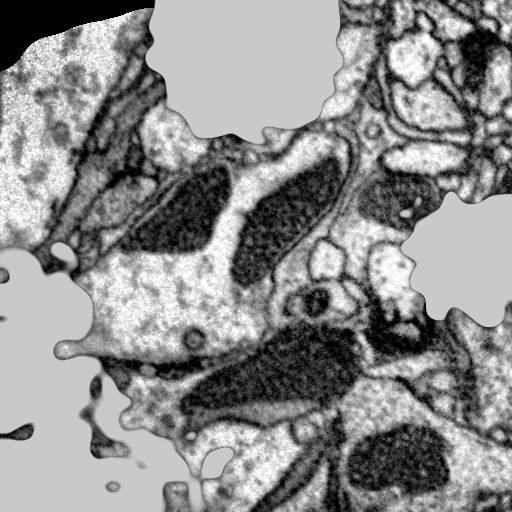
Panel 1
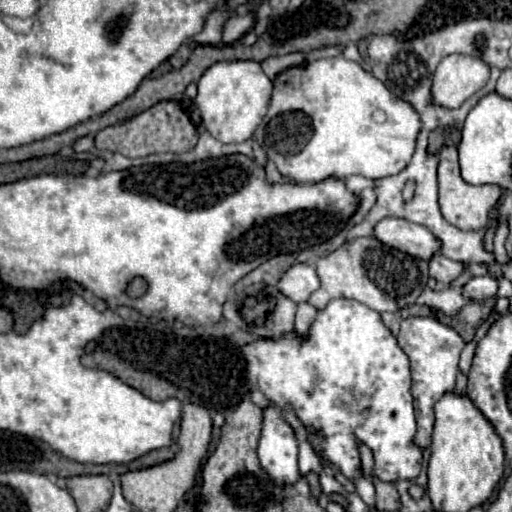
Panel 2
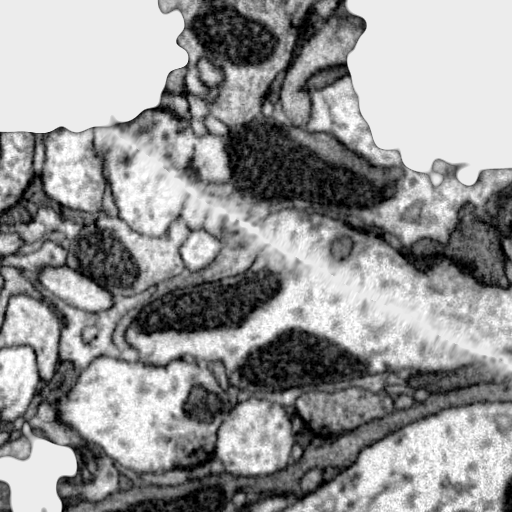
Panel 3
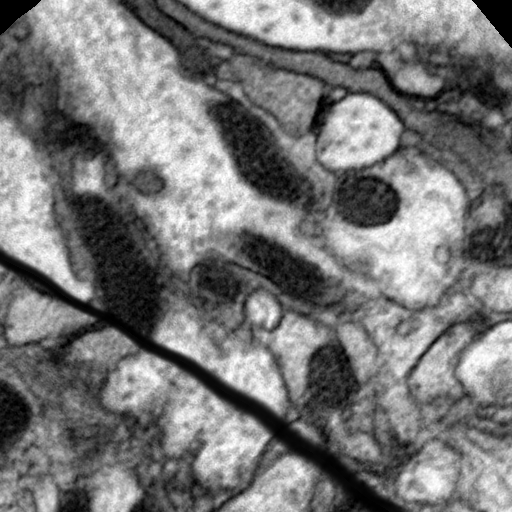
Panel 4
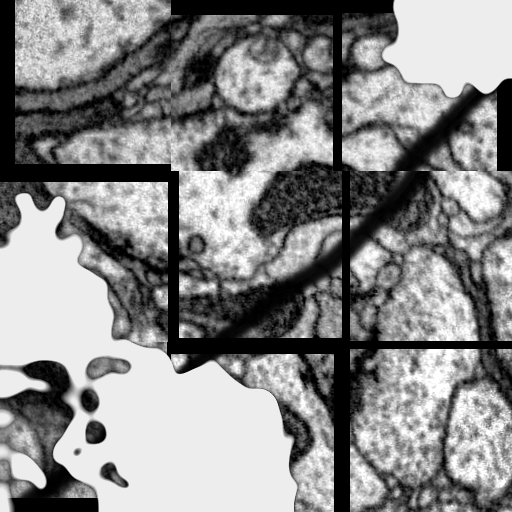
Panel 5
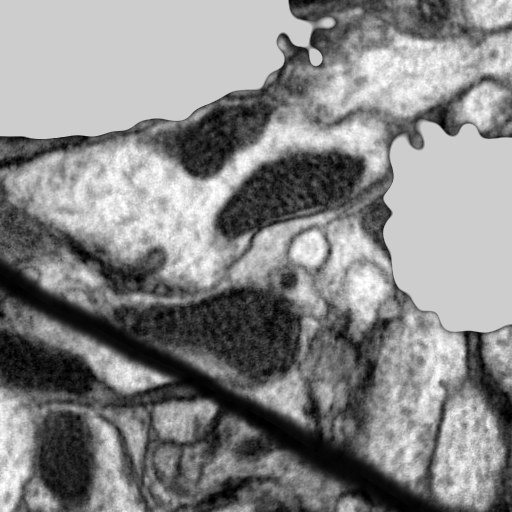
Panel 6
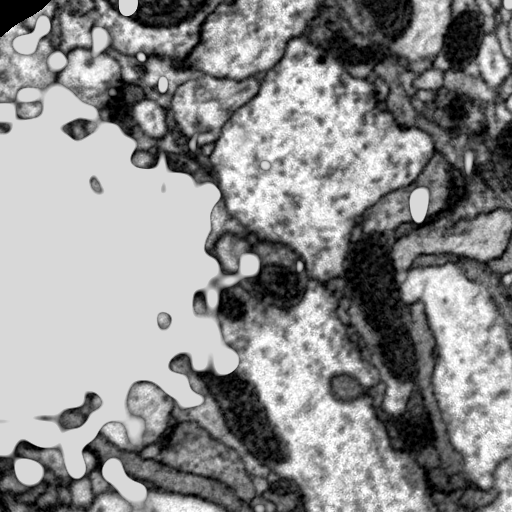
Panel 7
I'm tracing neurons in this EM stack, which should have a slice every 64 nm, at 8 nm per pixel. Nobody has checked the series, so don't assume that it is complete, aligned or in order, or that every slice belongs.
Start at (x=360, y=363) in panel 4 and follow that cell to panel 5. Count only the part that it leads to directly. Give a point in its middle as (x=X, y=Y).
(x=480, y=195)

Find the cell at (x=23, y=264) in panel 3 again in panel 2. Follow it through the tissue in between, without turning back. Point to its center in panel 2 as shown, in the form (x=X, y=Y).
(x=440, y=268)

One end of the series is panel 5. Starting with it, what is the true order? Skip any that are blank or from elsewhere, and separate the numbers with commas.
5, 6, 1, 3, 2, 4, 7

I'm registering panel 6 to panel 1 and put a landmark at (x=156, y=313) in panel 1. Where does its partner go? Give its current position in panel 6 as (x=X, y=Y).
(x=131, y=218)

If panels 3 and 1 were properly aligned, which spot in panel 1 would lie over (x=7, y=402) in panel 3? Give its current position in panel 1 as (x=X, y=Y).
(x=404, y=28)

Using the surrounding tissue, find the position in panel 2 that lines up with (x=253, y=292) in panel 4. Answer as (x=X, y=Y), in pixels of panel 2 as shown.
(x=279, y=276)

